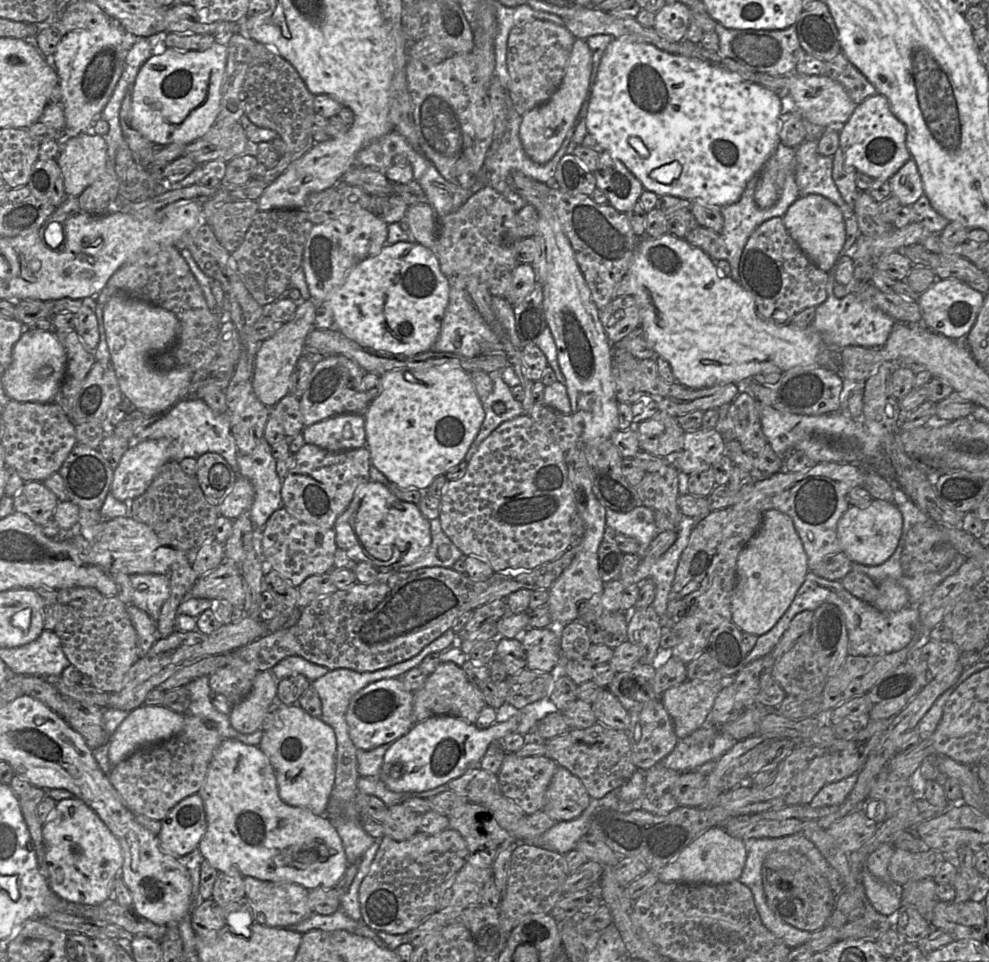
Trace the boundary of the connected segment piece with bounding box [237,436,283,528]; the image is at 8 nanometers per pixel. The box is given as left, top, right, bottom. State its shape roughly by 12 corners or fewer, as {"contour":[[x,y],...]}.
{"contour":[[264,436],[247,455],[239,474],[254,488],[249,518],[263,528],[283,507],[282,479]]}

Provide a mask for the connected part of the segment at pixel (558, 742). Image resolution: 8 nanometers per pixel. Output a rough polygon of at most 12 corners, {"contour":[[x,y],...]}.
{"contour":[[599,722],[549,739],[545,756],[593,799],[637,770],[627,732]]}

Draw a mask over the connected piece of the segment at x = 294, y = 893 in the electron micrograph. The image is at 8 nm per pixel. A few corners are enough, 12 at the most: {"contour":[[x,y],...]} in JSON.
{"contour":[[244,877],[254,922],[288,927],[310,917],[296,883]]}

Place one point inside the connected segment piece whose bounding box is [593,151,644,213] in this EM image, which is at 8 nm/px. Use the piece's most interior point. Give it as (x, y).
(623, 189)

